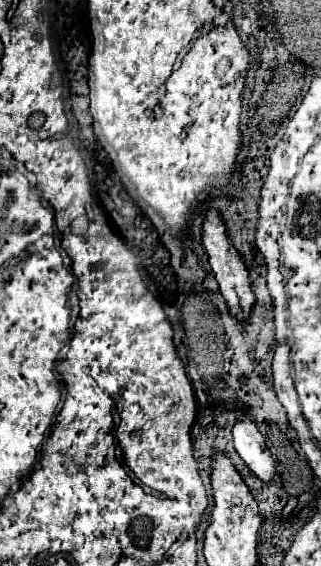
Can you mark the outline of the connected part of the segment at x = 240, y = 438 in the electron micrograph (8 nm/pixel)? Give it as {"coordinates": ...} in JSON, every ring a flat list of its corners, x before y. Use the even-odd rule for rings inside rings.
{"coordinates":[[245,415,233,425,233,443,239,457,245,465,265,483,269,483,275,475,275,461,265,447,263,435,257,429,253,417]]}

